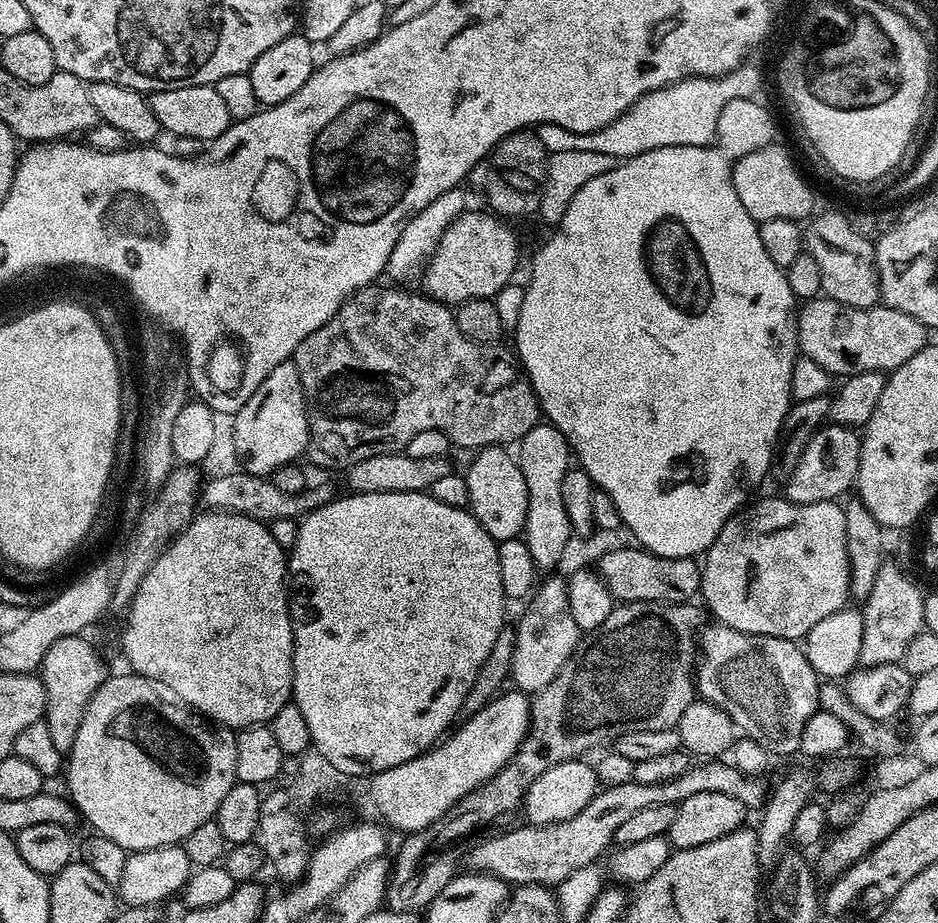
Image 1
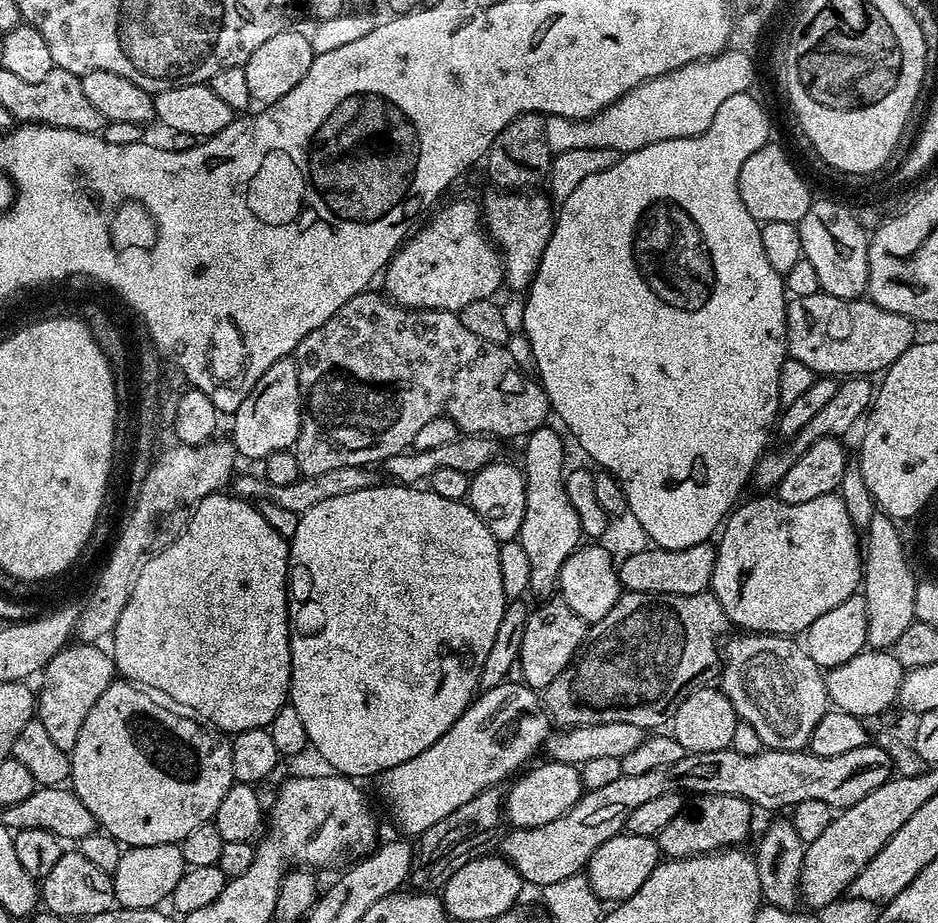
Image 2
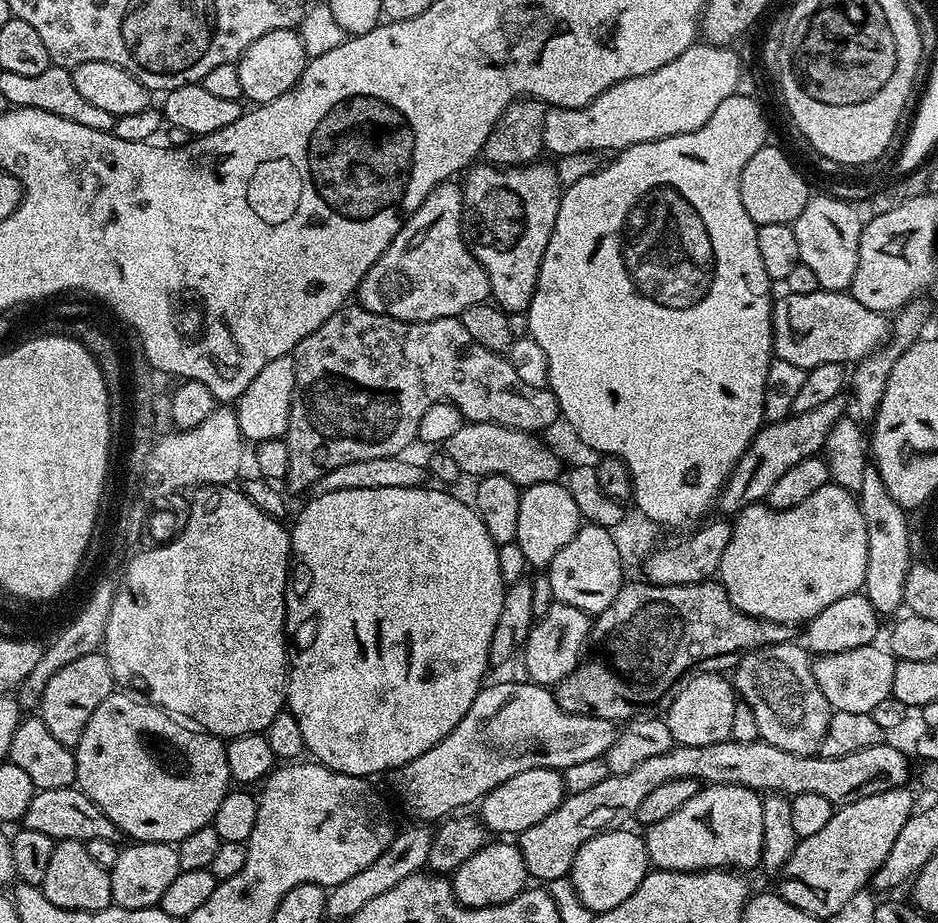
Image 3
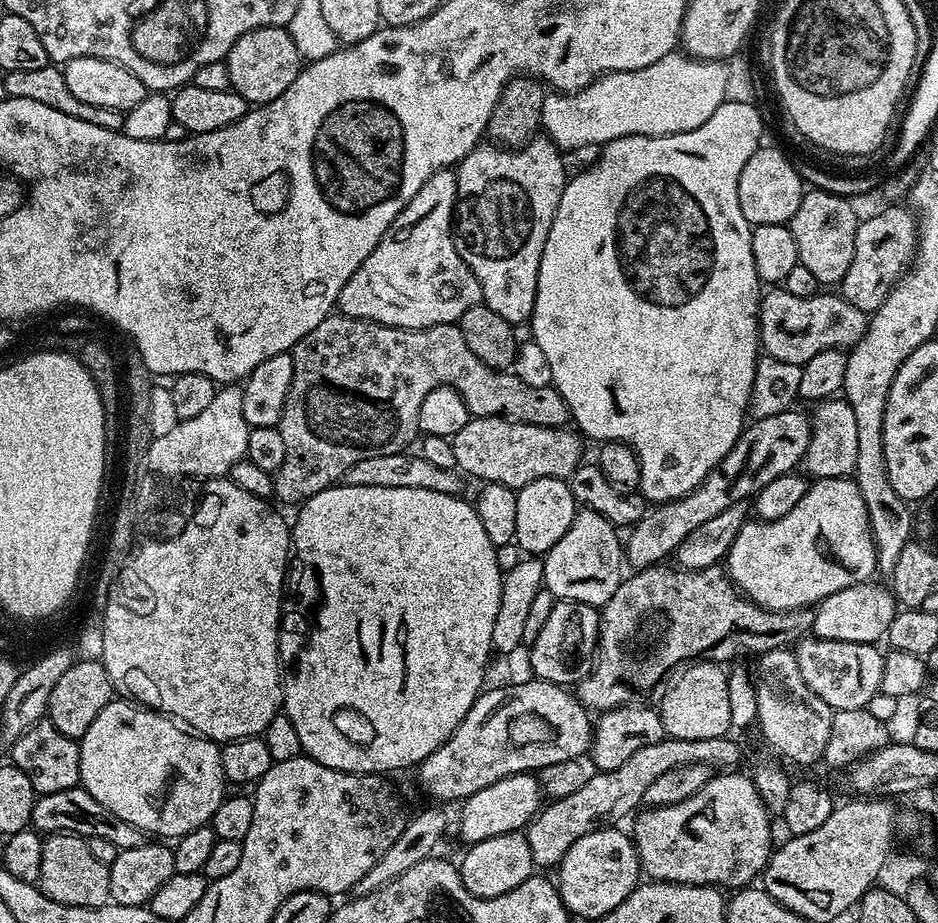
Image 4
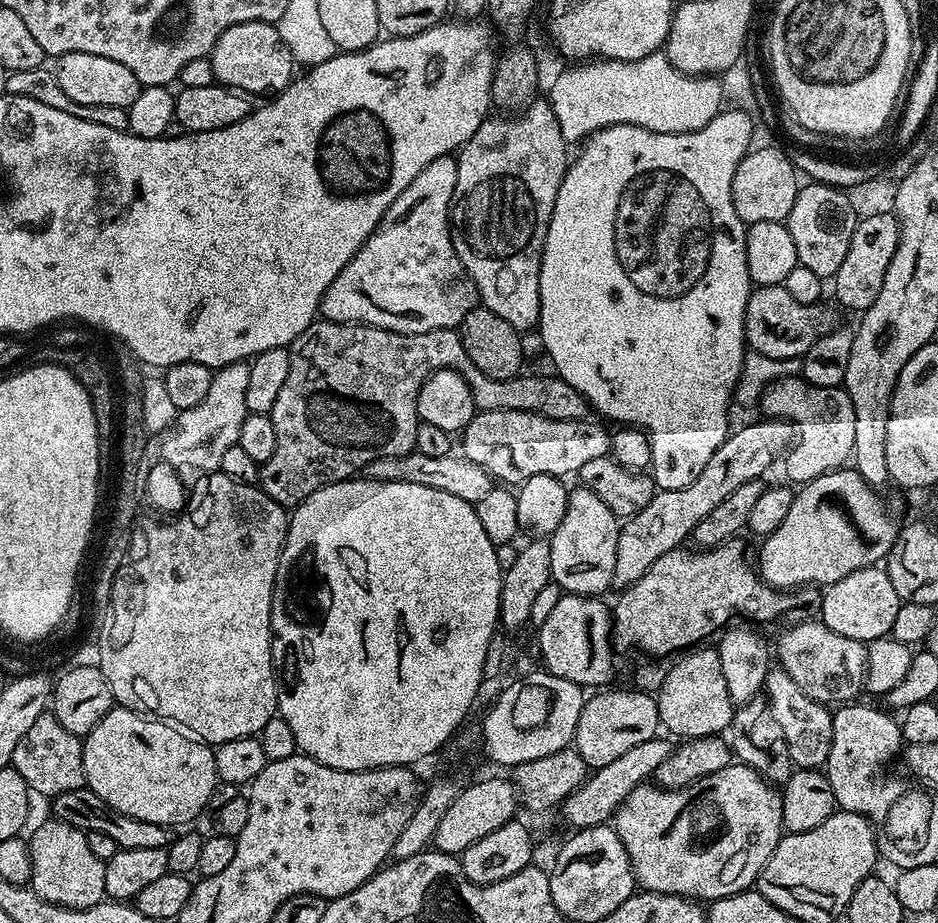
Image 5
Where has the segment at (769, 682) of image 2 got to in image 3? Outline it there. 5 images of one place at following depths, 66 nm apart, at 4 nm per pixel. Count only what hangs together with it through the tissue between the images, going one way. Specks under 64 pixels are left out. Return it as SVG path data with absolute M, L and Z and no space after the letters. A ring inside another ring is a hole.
M771 644L743 653L734 669L734 687L739 699L754 712L759 739L783 752L814 756L819 753L834 710L826 702L826 694L818 690L818 682L814 682L809 653L797 644Z

